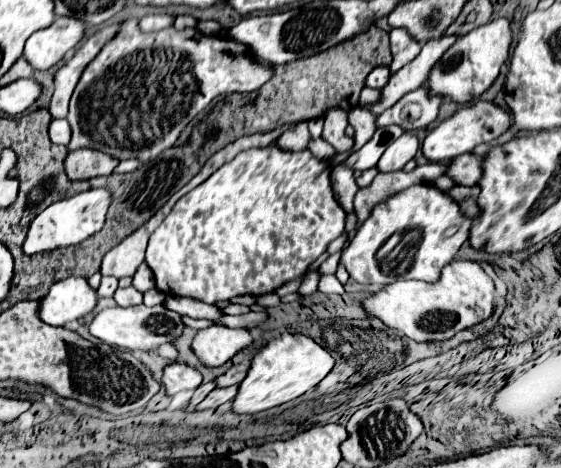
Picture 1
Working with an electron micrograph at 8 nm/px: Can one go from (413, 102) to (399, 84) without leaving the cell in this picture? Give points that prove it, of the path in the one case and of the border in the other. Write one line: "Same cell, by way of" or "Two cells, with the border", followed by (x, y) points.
Two cells, with the border (376, 116), (395, 106), (400, 99), (404, 98), (404, 95), (419, 89), (421, 86), (425, 86)

